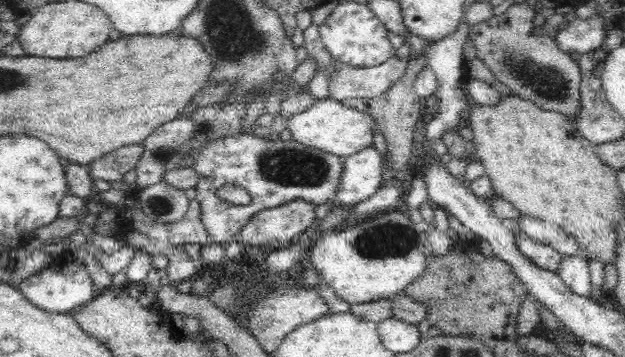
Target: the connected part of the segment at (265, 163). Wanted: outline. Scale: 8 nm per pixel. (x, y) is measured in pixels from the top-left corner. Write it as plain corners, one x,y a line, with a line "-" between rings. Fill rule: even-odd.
238,133
209,142
192,154
196,163
193,169
199,174
195,186
200,202
204,229
210,235
210,243
219,245
228,242
256,214
262,210
283,206
296,200
308,202
314,207
331,201
334,204
338,194
344,158
323,150
304,146
294,139
266,141
257,135
-
224,184
238,184
250,195
252,202
235,206
218,198
216,192

